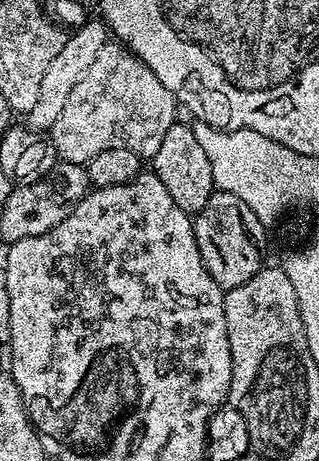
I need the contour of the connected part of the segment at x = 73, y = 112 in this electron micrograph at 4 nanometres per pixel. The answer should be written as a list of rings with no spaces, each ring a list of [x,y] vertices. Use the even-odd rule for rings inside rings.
[[[108,41],[97,52],[94,63],[85,71],[85,75],[74,85],[73,92],[66,100],[57,123],[50,130],[50,138],[56,147],[56,154],[63,162],[87,165],[98,153],[106,149],[130,149],[141,160],[151,161],[154,153],[162,146],[167,131],[178,122],[178,104],[176,98],[154,77],[154,73],[127,47],[116,41]]]

